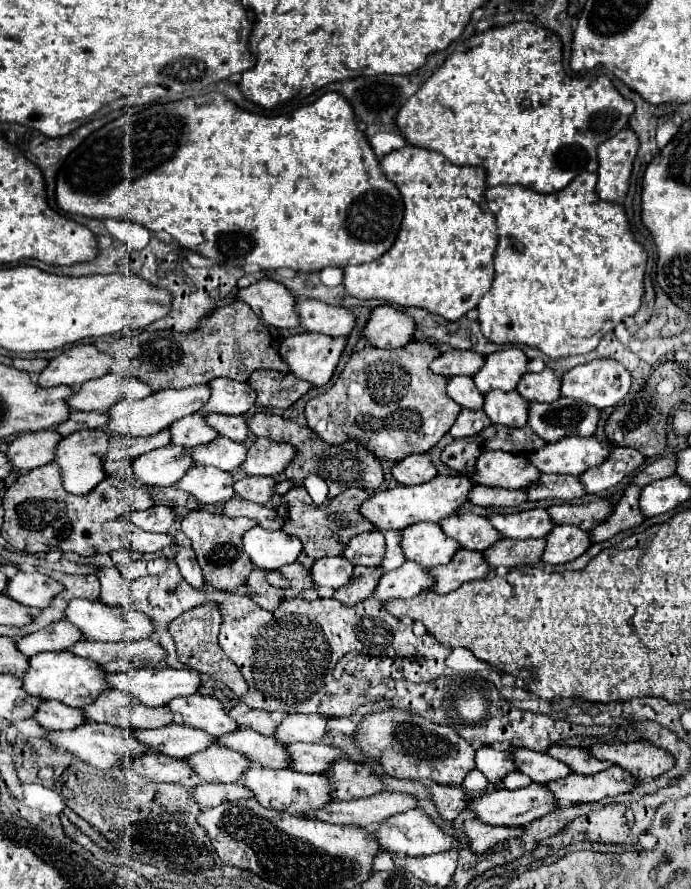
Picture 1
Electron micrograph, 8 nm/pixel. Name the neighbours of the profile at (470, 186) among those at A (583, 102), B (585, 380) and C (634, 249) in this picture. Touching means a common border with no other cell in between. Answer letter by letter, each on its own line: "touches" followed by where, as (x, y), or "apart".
A: touches (451, 160)
B: apart
C: touches (496, 244)

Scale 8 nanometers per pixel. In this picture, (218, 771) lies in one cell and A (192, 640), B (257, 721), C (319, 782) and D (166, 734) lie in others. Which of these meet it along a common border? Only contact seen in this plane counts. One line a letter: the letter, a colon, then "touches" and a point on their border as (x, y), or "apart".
A: apart
B: apart
C: touches (244, 771)
D: touches (198, 751)

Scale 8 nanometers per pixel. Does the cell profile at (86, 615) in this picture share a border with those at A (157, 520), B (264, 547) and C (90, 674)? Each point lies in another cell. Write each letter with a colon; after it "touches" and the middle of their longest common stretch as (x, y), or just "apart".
A: apart
B: apart
C: apart

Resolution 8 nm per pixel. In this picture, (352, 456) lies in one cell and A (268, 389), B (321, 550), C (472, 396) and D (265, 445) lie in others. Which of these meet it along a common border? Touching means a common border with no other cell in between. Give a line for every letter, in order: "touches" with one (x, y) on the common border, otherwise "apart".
A: touches (270, 410)
B: touches (352, 487)
C: apart
D: touches (282, 441)

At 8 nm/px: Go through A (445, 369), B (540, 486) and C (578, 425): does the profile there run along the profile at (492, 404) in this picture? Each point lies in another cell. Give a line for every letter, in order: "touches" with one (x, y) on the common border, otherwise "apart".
A: apart
B: apart
C: touches (527, 413)

